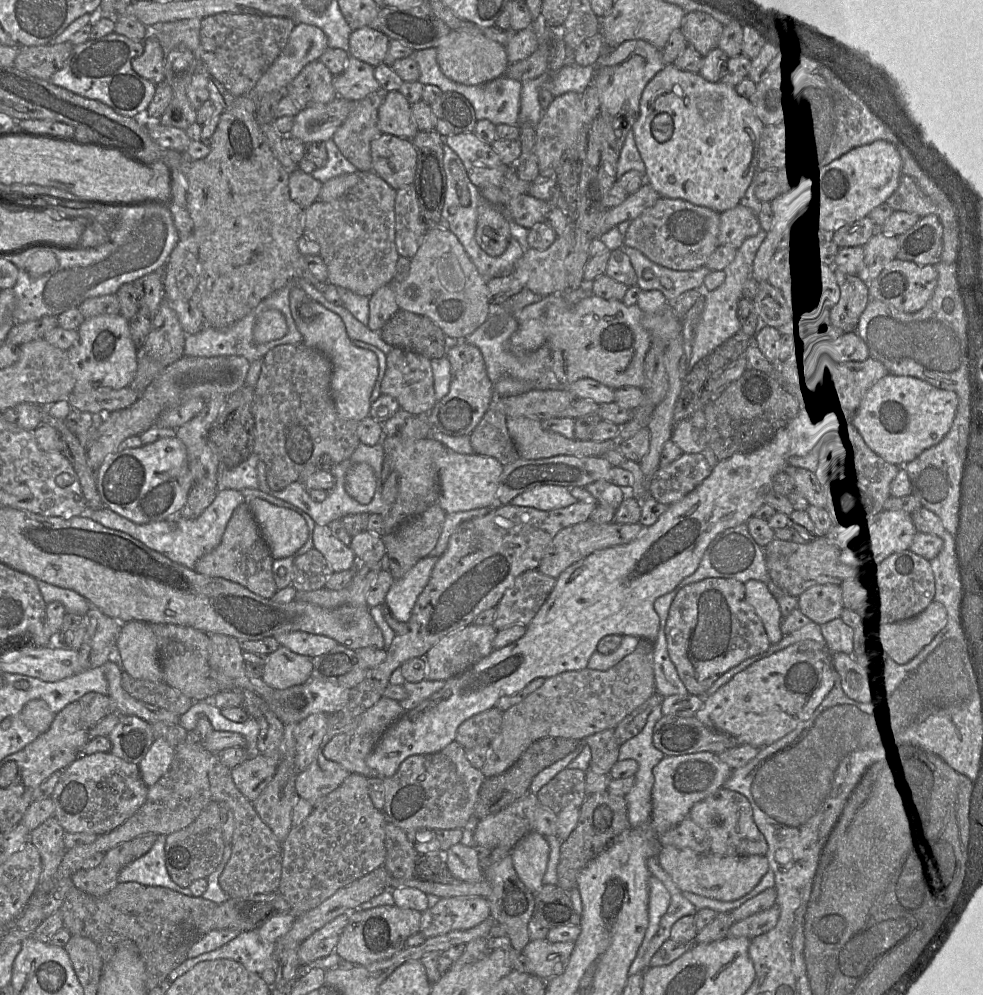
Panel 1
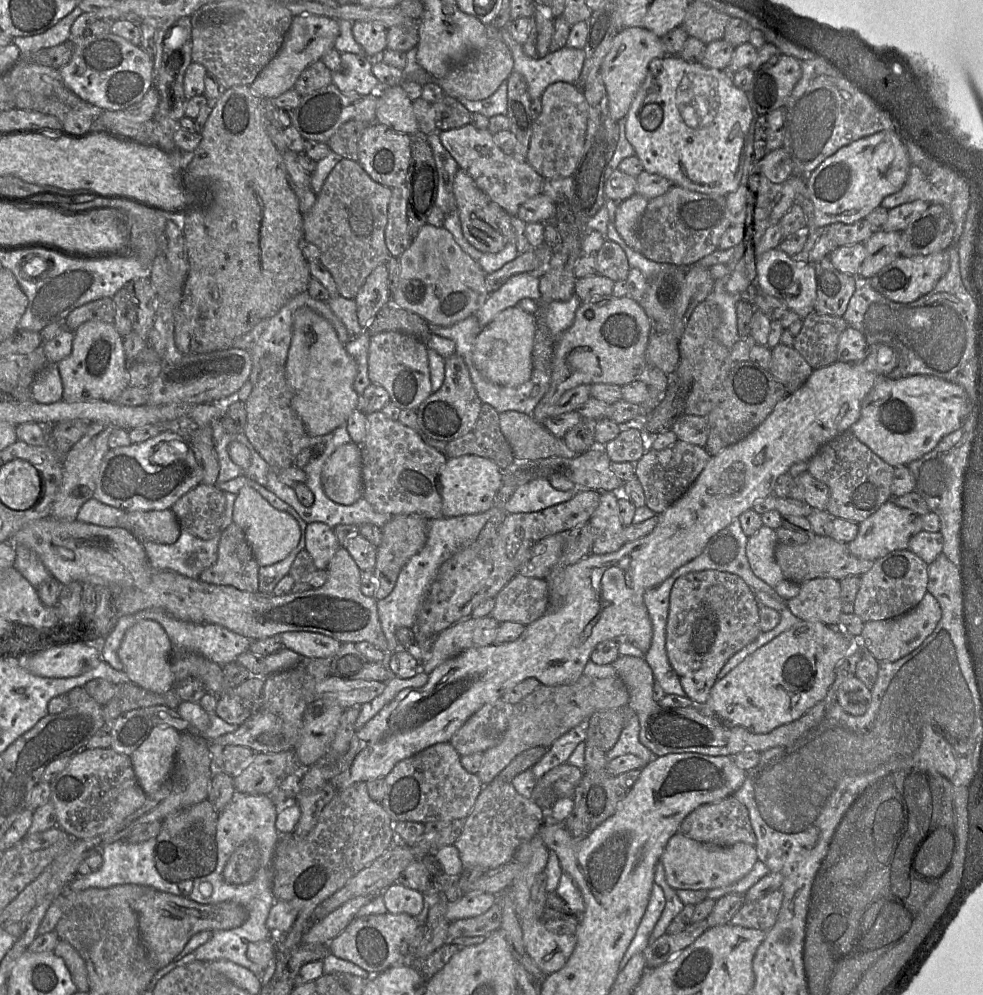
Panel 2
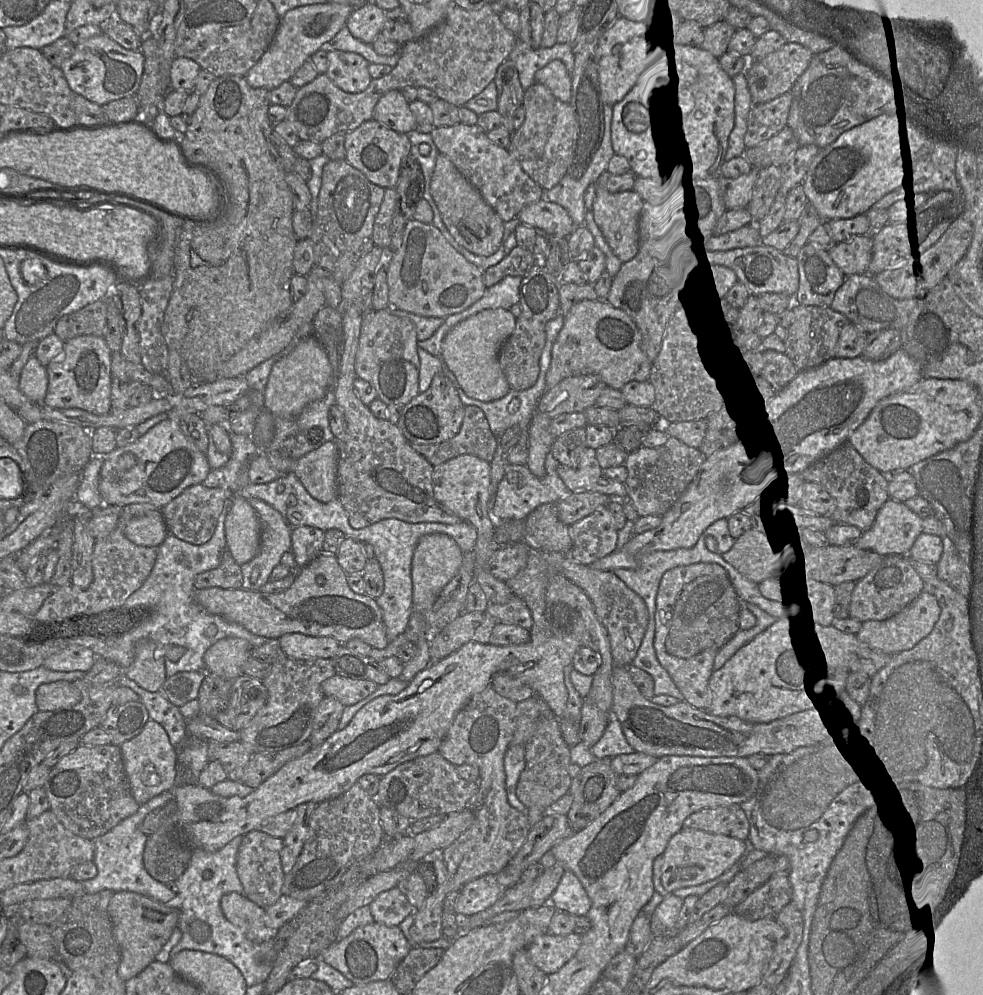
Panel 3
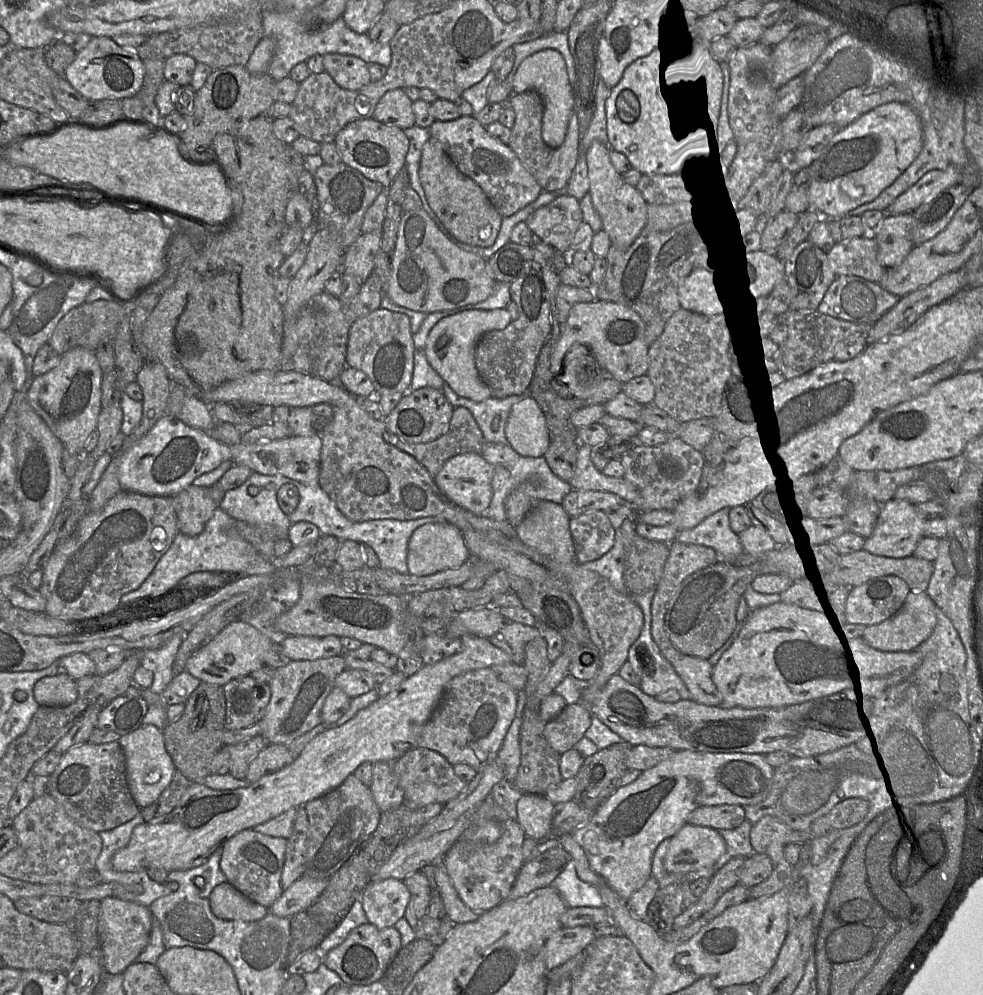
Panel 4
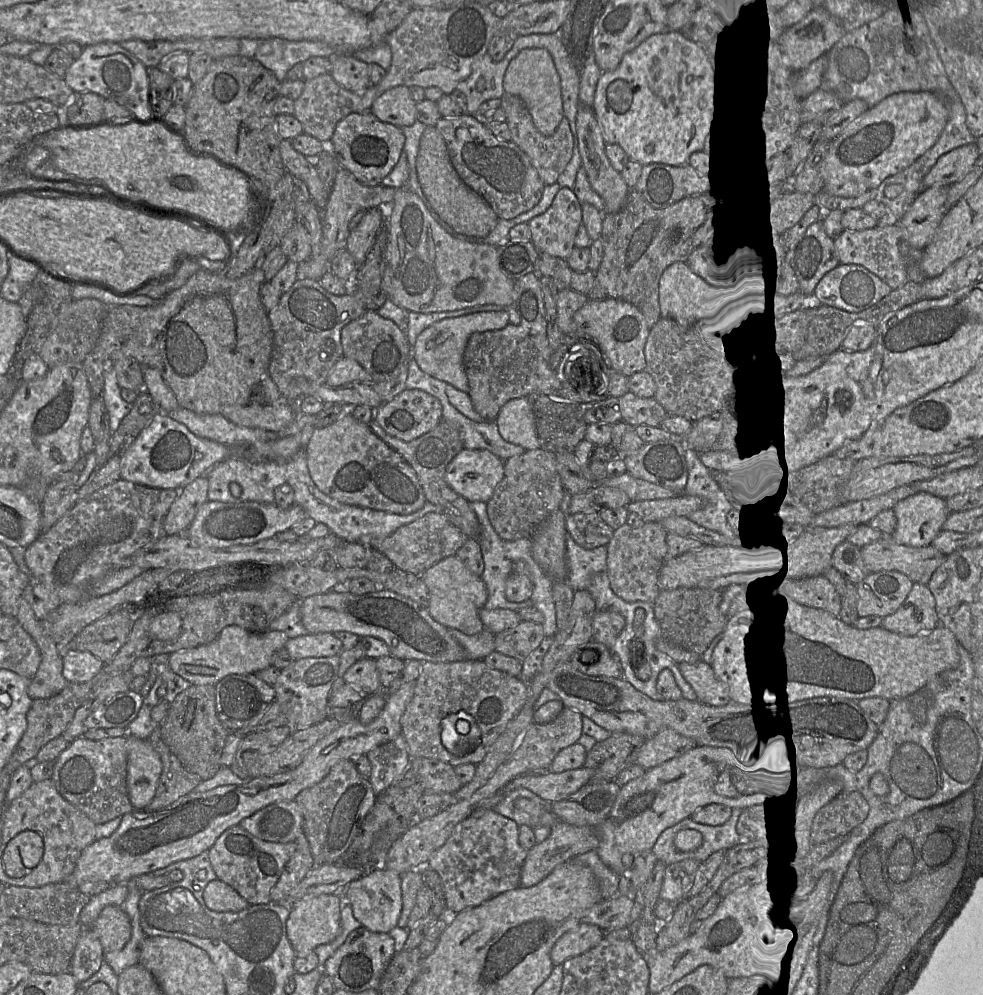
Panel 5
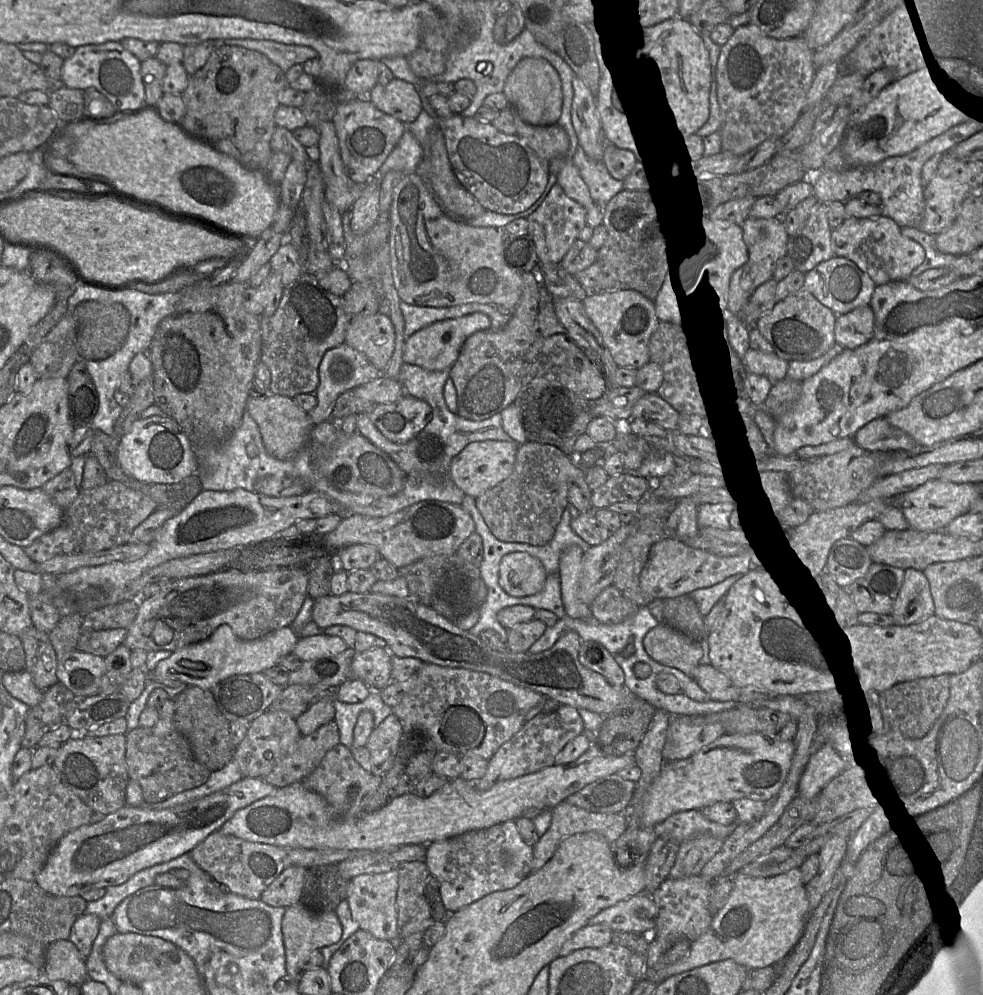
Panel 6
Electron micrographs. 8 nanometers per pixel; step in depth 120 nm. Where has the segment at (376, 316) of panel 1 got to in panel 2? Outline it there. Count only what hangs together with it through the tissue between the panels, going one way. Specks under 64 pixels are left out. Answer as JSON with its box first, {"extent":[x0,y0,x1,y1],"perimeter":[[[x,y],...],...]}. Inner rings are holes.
{"extent":[355,264,391,328],"perimeter":[[[386,264],[378,266],[366,279],[355,297],[357,317],[361,327],[367,328],[377,313],[391,301],[391,284]]]}

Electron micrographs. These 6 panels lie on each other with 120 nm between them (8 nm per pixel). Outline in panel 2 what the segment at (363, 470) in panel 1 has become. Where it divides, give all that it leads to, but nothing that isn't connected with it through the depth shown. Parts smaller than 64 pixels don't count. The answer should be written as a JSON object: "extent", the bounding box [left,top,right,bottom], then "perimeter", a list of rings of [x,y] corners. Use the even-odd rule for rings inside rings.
{"extent":[321,443,363,505],"perimeter":[[[353,443],[339,446],[327,459],[321,483],[332,501],[351,505],[363,497],[361,448]]]}

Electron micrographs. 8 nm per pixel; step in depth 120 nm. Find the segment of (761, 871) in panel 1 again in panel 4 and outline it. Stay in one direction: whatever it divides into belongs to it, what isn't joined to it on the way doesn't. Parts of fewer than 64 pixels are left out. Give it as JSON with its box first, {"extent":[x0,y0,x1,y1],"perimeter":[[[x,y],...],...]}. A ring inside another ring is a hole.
{"extent":[664,824,725,873],"perimeter":[[[685,824],[670,838],[664,868],[669,873],[713,868],[725,851],[725,841],[717,830]]]}

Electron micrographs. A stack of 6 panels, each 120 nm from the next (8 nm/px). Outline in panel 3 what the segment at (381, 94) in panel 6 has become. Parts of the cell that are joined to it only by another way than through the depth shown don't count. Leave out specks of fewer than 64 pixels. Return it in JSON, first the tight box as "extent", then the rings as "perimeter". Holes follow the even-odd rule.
{"extent":[373,90,416,134],"perimeter":[[[390,90],[381,96],[374,107],[373,119],[394,131],[405,134],[416,127],[409,102],[401,90]]]}

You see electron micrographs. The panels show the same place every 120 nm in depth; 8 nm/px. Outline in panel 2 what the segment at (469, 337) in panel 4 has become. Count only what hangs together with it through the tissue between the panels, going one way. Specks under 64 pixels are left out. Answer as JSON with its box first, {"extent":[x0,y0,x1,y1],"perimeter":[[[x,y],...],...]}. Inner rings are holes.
{"extent":[472,307,537,387],"perimeter":[[[517,307],[501,311],[478,334],[472,353],[475,368],[489,381],[512,387],[530,379],[533,370],[532,350],[537,329],[536,317]]]}

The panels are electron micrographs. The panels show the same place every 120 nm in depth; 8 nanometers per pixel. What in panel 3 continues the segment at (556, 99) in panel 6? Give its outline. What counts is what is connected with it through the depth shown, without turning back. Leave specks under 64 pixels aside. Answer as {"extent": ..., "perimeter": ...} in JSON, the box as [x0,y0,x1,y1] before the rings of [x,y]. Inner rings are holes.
{"extent":[535,60,572,103],"perimeter":[[[552,60],[538,70],[535,82],[545,85],[559,100],[568,103],[571,101],[572,77],[562,61]]]}

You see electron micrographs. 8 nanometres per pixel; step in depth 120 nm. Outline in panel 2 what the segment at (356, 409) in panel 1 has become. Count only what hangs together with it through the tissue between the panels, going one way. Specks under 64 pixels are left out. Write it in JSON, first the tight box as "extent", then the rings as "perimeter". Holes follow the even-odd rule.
{"extent":[285,308,361,436],"perimeter":[[[309,308],[298,309],[293,318],[285,375],[294,390],[291,406],[310,436],[331,433],[345,425],[351,413],[360,408],[361,396],[354,389],[357,373],[355,359],[348,354],[331,323]]]}

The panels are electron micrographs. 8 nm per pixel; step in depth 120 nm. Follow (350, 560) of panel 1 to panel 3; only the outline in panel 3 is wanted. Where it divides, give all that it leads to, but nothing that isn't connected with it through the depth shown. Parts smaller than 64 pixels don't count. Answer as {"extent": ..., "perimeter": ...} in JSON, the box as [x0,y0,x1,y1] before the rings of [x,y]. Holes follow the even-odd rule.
{"extent":[291,526,324,568],"perimeter":[[[297,526],[292,528],[291,538],[291,551],[299,568],[303,568],[322,553],[324,531],[319,528]]]}

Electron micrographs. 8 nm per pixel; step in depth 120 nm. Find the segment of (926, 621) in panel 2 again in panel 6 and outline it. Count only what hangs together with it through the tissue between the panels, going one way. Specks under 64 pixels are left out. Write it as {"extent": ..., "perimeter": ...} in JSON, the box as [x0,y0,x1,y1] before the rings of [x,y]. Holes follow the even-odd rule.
{"extent":[890,570,936,626],"perimeter":[[[905,570],[905,579],[890,615],[895,626],[913,625],[936,616],[929,581],[923,571]]]}

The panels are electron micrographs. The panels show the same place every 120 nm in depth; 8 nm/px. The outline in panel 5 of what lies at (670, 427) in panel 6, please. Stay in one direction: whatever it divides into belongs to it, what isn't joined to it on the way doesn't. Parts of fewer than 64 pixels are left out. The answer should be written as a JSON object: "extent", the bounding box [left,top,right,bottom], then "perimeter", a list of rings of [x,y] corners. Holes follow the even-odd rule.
{"extent":[619,393,668,427],"perimeter":[[[627,393],[619,398],[621,398],[621,421],[634,427],[641,425],[659,427],[668,415],[653,397],[640,398]]]}

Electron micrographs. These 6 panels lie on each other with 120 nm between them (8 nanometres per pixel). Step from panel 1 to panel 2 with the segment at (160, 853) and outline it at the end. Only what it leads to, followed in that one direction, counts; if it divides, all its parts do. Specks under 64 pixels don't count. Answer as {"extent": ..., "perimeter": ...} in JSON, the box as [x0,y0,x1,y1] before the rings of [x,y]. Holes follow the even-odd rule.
{"extent":[67,839,182,895],"perimeter":[[[156,839],[133,844],[127,840],[119,840],[102,847],[100,853],[103,862],[100,868],[88,875],[76,875],[67,885],[68,891],[83,891],[89,888],[110,888],[117,885],[135,884],[149,886],[155,890],[182,895],[177,884],[171,883],[160,876],[155,865]]]}

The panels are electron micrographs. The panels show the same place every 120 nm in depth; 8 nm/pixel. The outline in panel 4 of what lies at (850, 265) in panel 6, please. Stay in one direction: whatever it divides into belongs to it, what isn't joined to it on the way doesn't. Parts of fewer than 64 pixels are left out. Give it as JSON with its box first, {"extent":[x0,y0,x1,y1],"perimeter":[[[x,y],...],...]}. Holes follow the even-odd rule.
{"extent":[819,275,903,325],"perimeter":[[[838,275],[819,305],[820,312],[843,320],[874,325],[903,297],[893,294],[878,282],[856,275]]]}

